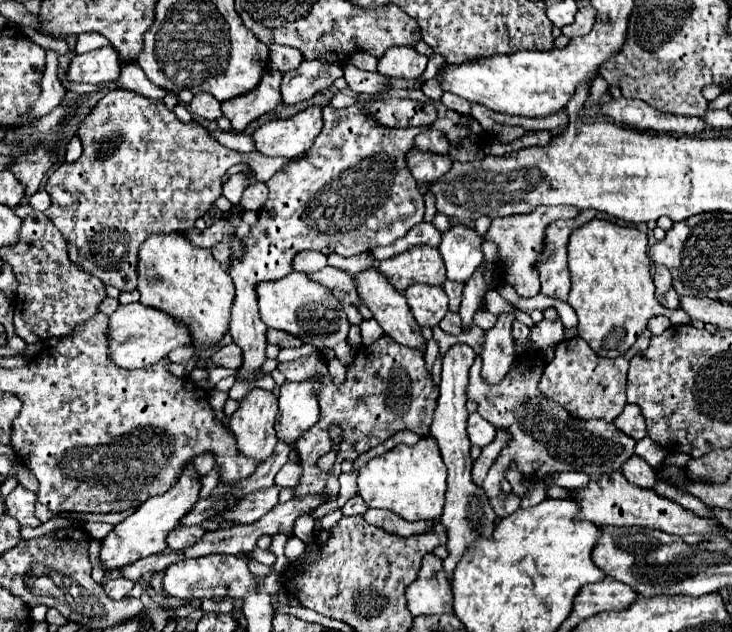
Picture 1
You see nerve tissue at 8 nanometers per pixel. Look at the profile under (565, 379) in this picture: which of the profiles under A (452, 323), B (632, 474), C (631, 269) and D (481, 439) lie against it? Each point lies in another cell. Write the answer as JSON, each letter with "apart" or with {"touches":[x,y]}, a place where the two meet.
{"A":"apart","B":"apart","C":{"touches":[603,356]},"D":"apart"}

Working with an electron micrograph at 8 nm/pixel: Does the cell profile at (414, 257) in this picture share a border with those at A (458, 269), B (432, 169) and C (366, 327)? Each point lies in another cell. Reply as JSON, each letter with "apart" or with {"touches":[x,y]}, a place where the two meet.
{"A":{"touches":[443,262]},"B":"apart","C":"apart"}

